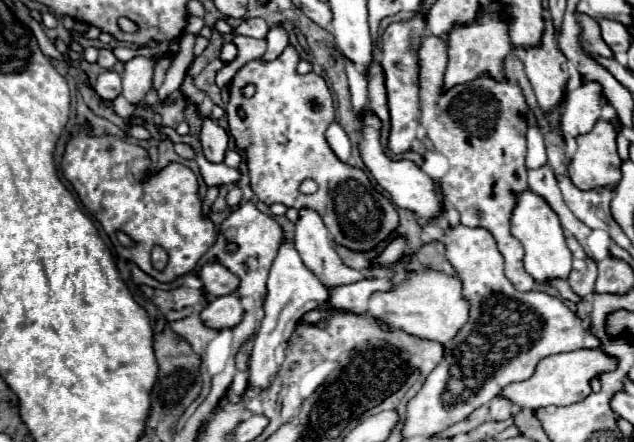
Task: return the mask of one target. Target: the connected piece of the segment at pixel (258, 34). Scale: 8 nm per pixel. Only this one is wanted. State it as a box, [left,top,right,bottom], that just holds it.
[236,18,268,38]

